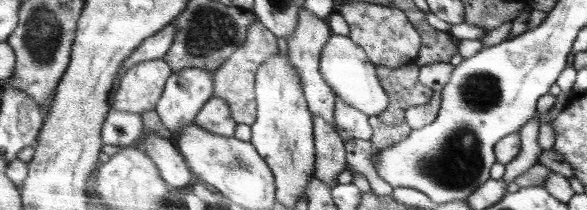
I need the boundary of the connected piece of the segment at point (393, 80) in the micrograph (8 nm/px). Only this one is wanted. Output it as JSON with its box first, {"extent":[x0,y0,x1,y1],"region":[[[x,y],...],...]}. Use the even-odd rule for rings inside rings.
{"extent":[376,63,433,125],"region":[[[415,63],[397,69],[376,66],[377,77],[389,98],[387,107],[376,115],[385,125],[401,125],[409,107],[425,105],[431,99],[433,90],[417,81],[419,68]]]}

